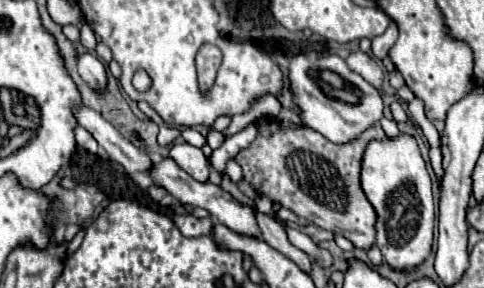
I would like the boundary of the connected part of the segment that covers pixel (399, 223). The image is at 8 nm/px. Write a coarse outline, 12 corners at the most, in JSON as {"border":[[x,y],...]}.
{"border":[[372,140],[362,190],[398,272],[432,250],[434,200],[416,140]]}

